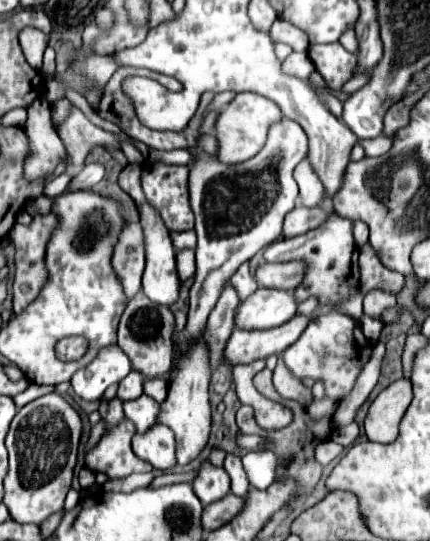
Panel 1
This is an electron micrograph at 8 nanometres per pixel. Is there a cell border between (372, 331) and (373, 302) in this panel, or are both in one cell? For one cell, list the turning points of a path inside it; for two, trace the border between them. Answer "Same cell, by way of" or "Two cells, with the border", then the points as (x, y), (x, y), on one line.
Two cells, with the border (363, 314), (370, 315), (371, 317), (374, 317), (375, 319), (382, 321)

